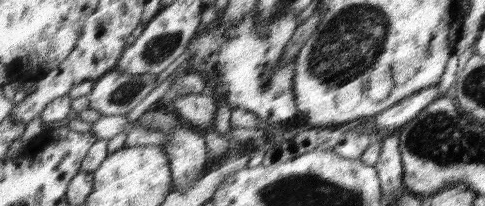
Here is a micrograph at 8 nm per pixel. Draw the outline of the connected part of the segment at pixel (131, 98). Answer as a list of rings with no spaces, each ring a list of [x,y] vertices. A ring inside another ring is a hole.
[[[115,68],[98,79],[89,95],[90,108],[107,116],[129,114],[157,88],[157,84],[158,74],[135,76]]]

